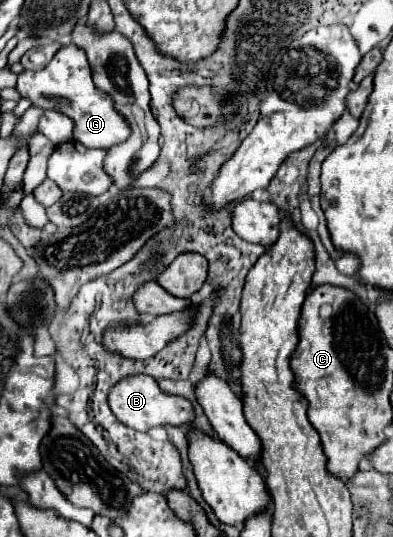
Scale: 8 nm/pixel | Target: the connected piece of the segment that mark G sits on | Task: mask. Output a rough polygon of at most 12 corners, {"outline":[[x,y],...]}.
{"outline":[[63,46],[43,70],[19,74],[33,106],[75,122],[73,138],[111,148],[129,136],[87,54]]}

